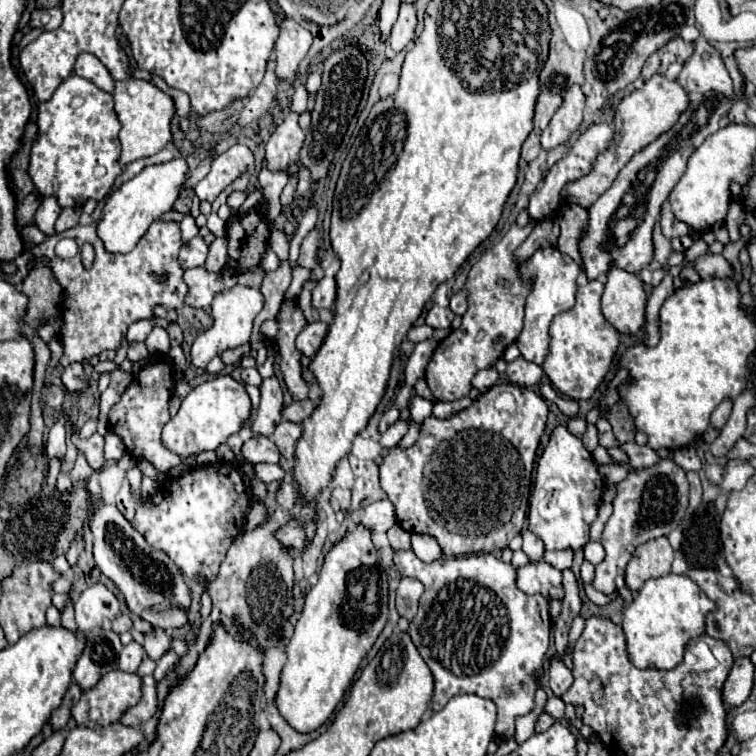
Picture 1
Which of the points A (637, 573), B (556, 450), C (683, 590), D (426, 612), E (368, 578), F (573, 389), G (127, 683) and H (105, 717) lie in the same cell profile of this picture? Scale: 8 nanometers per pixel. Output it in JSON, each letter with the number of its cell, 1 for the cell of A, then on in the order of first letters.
{"A":1,"B":2,"C":3,"D":4,"E":5,"F":6,"G":7,"H":7}

